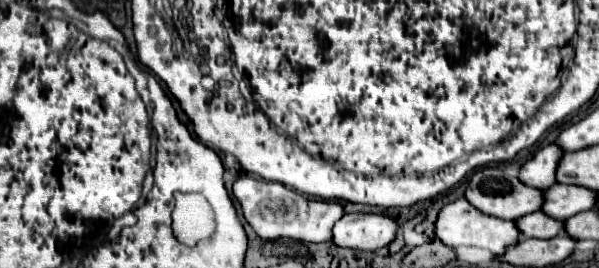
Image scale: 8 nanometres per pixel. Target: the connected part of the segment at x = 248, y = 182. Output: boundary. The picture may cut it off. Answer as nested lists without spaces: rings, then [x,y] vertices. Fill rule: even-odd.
[[[242,177],[232,187],[234,197],[242,205],[246,221],[254,227],[254,231],[262,239],[280,239],[290,237],[298,241],[312,241],[322,243],[330,241],[330,231],[334,223],[344,215],[344,207],[336,201],[322,201],[322,199],[310,199],[306,195],[300,195],[292,189],[288,189],[282,183],[272,183],[264,179],[254,177]]]

